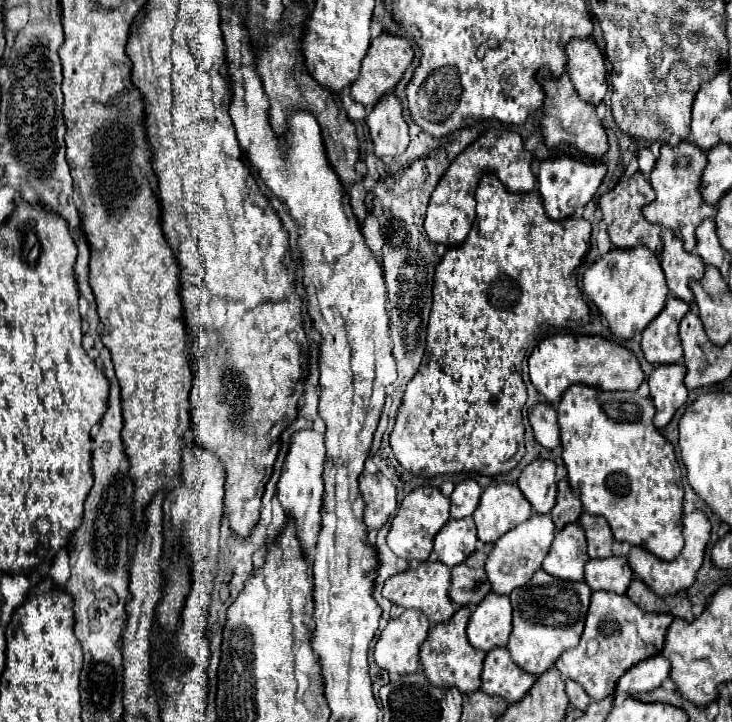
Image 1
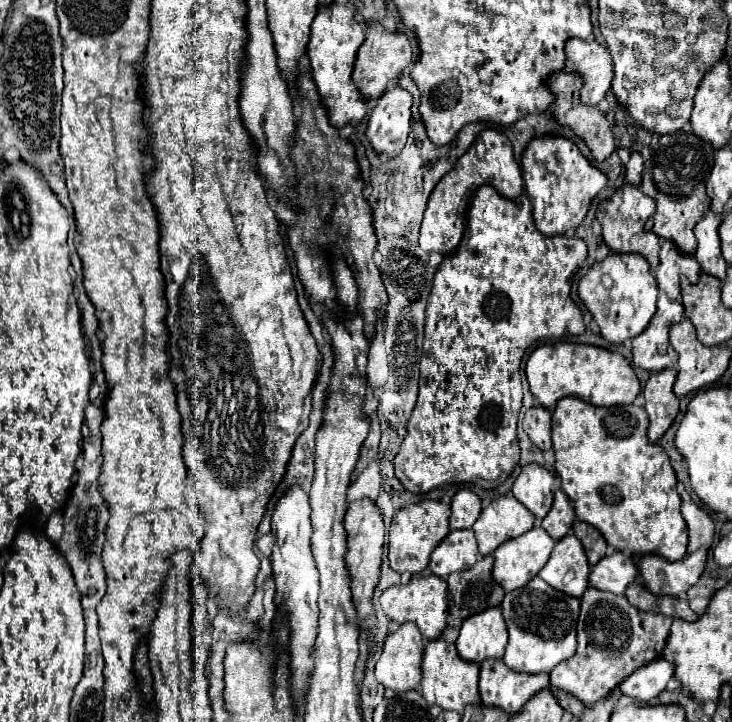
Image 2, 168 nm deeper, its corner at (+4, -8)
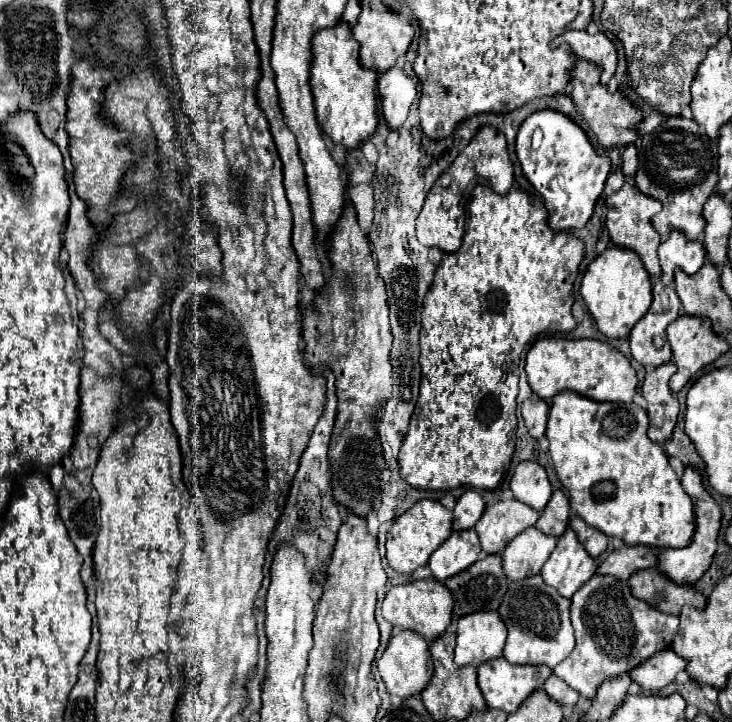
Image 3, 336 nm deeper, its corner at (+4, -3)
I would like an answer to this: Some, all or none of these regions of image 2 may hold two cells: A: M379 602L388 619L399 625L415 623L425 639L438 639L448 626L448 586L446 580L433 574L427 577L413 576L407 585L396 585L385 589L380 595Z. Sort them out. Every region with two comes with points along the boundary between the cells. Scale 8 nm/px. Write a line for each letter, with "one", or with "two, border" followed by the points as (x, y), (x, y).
A: one

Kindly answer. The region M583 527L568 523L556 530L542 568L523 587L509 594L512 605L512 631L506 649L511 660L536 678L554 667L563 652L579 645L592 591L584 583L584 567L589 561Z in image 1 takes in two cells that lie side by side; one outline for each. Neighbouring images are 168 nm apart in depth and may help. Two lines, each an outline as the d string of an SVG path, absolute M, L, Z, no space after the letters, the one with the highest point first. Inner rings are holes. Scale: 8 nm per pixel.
M579 522L568 523L563 529L556 530L542 568L564 581L584 581L584 567L589 558L583 527Z
M543 568L523 587L509 594L512 605L512 631L506 649L511 660L536 678L554 667L563 652L579 645L592 591L584 581L573 582L555 578Z

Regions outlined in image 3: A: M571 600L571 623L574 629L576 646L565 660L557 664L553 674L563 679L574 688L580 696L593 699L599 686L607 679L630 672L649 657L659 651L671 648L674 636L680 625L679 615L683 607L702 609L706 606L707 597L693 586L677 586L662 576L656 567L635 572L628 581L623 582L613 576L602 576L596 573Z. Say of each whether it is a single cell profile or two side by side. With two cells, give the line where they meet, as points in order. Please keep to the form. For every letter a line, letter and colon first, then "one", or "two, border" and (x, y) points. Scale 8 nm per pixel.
A: two, border (628, 581), (629, 590), (635, 597), (665, 613), (677, 615)

